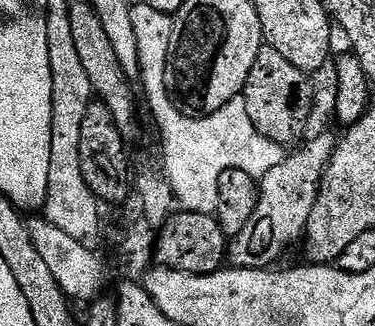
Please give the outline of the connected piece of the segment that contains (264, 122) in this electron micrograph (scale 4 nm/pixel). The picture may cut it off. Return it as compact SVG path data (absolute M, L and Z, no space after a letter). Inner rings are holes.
M262 49L257 55L257 63L253 63L253 71L249 71L249 79L241 94L249 119L253 119L253 127L257 127L265 139L273 139L284 147L294 146L308 132L307 120L311 117L311 104L315 101L311 81L308 74L293 67L293 63L289 63L289 59L276 49Z

